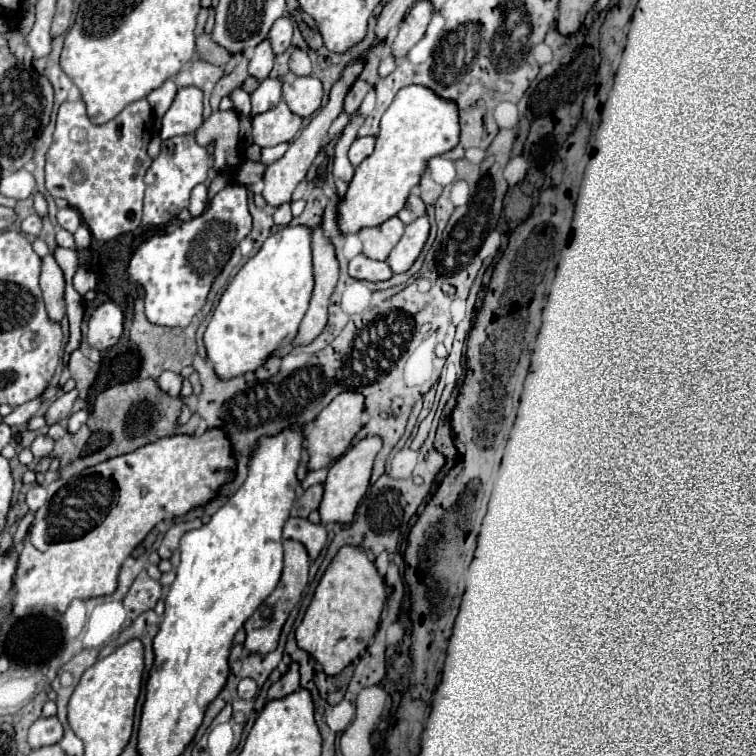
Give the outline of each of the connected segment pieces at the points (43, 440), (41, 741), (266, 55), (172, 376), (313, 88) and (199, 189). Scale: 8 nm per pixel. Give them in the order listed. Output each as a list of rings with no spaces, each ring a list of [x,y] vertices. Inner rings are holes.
[[[38,434],[38,436],[34,438],[30,450],[32,450],[34,458],[44,458],[44,456],[48,456],[48,454],[52,452],[54,444],[56,444],[54,438],[50,438],[50,436],[46,436],[46,434]]]
[[[42,716],[30,726],[28,742],[32,748],[42,748],[42,746],[58,742],[62,738],[62,734],[64,734],[64,728],[56,716],[50,716],[50,718]]]
[[[262,40],[256,48],[254,48],[254,56],[250,60],[250,66],[248,66],[248,72],[260,80],[264,80],[270,70],[272,70],[272,64],[274,64],[274,52],[270,50],[270,42],[268,40]]]
[[[162,372],[158,378],[158,386],[162,392],[178,398],[180,396],[180,388],[182,388],[182,376],[176,372]]]
[[[298,76],[292,82],[284,80],[284,102],[300,118],[310,118],[322,104],[324,88],[322,82],[314,76]]]
[[[198,184],[198,186],[192,190],[190,206],[188,206],[188,210],[190,210],[192,216],[198,216],[198,214],[204,212],[204,208],[206,208],[206,198],[208,198],[206,186],[204,186],[204,184]]]

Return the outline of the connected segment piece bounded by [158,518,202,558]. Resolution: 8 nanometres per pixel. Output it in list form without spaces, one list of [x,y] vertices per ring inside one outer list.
[[[196,518],[196,520],[190,520],[190,522],[178,522],[178,524],[174,524],[174,526],[166,532],[166,536],[164,536],[164,540],[162,540],[160,548],[158,548],[160,558],[170,558],[172,552],[178,548],[182,534],[186,534],[188,530],[194,530],[194,528],[198,528],[198,526],[202,526],[202,522],[200,522],[198,518]]]

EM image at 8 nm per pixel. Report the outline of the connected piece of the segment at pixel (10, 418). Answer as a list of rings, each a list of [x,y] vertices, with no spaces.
[[[40,398],[30,400],[30,402],[26,402],[26,404],[14,408],[8,416],[2,418],[2,422],[6,422],[8,426],[20,426],[20,424],[28,422],[28,420],[38,412],[38,408],[40,408]]]

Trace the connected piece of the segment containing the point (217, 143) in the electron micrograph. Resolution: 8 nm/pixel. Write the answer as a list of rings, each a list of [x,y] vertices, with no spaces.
[[[236,110],[212,112],[208,120],[204,120],[202,128],[196,132],[202,146],[214,142],[214,170],[224,172],[228,176],[238,174],[240,166],[246,162],[246,154],[240,148],[238,140],[240,120]]]

